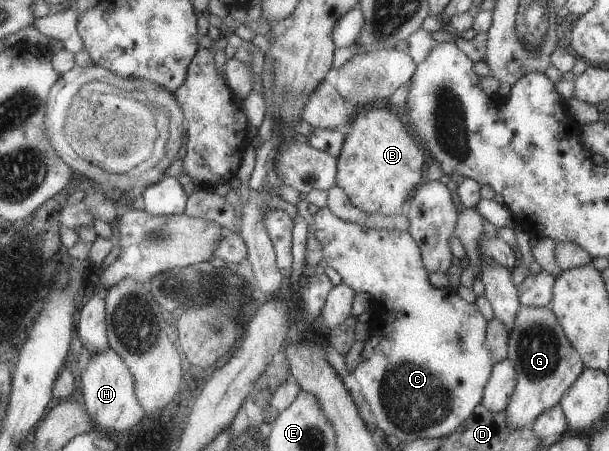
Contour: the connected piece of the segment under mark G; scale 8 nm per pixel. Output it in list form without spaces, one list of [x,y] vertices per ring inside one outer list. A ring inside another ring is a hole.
[[[520,306],[512,330],[508,332],[506,358],[516,371],[516,384],[504,409],[504,422],[511,431],[533,425],[545,410],[558,405],[584,370],[582,361],[565,339],[549,306]]]

